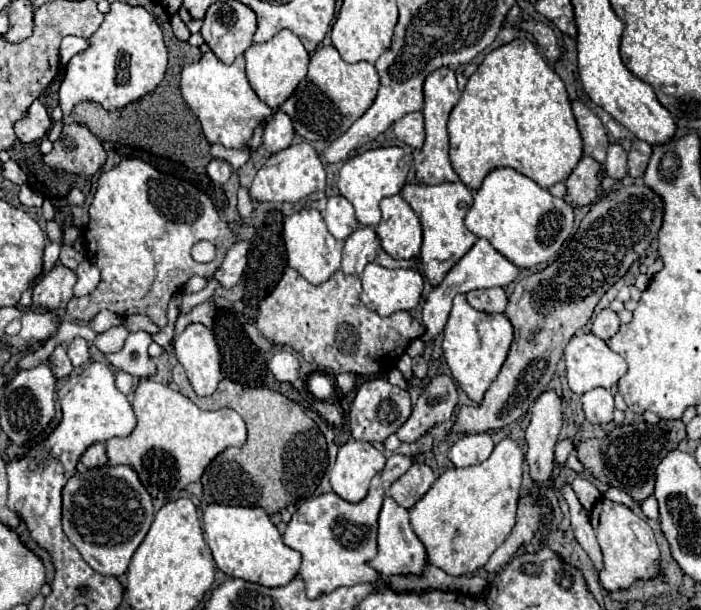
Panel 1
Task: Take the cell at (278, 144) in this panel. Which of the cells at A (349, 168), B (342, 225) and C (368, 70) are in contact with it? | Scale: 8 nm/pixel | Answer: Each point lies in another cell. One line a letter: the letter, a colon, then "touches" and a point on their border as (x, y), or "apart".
A: apart
B: apart
C: touches (291, 120)

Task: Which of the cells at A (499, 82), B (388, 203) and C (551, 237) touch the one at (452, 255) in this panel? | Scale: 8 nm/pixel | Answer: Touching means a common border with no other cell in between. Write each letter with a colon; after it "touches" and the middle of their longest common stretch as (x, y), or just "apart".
A: touches (465, 185)
B: touches (419, 221)
C: touches (465, 216)

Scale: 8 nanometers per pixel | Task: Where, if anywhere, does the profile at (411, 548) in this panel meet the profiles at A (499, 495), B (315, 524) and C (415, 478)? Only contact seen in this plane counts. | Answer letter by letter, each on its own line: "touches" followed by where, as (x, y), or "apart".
A: touches (417, 536)
B: touches (376, 542)
C: touches (397, 502)

